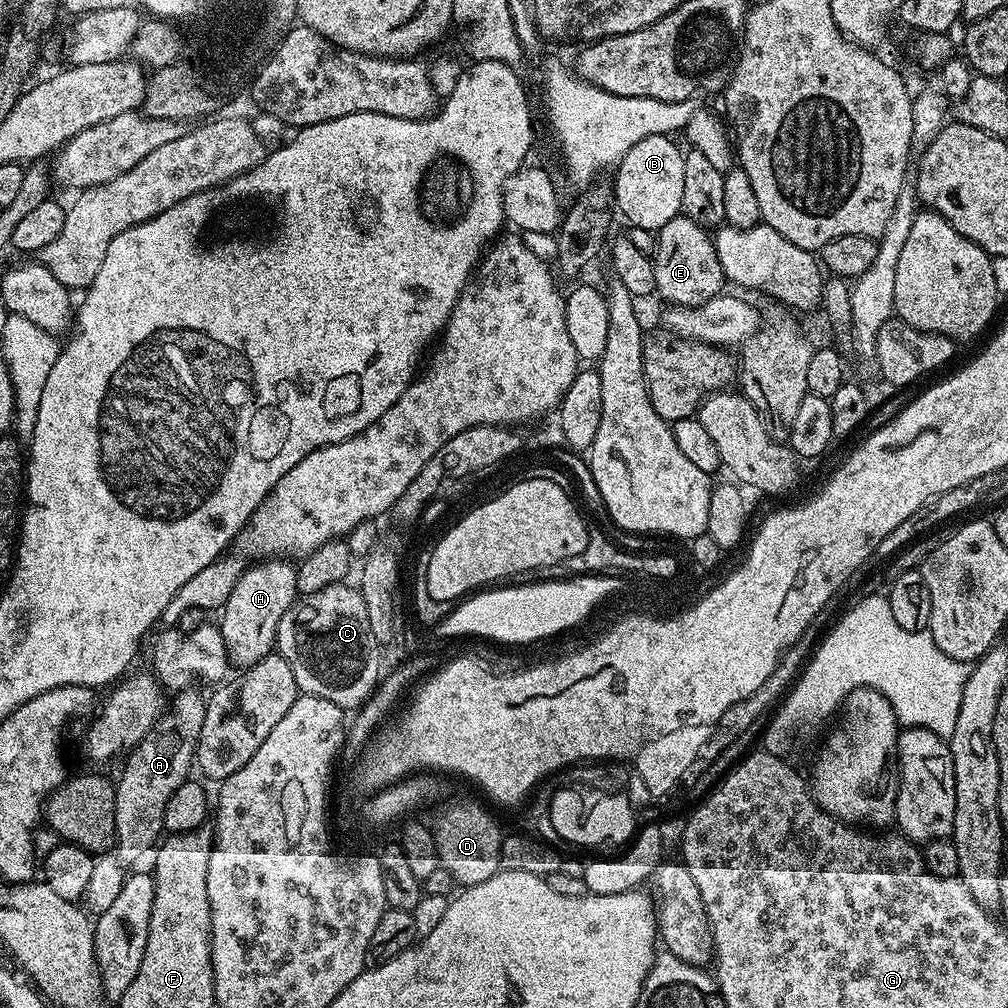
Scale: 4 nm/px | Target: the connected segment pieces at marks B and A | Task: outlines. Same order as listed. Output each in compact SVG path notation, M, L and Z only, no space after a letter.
M650 135L642 138L641 142L627 151L615 169L616 180L613 179L612 182L614 204L617 211L624 214L631 227L657 232L668 220L681 213L685 160L681 148L671 140L673 139L669 135Z
M191 686L177 691L173 700L171 697L167 715L152 731L145 734L143 742L136 745L123 761L125 764L120 772L120 780L115 781L114 852L125 865L132 866L135 860L142 859L148 851L149 855L157 847L164 832L166 802L170 802L174 790L178 790L178 786L189 779L191 772L188 771L194 768L196 741L200 738L202 722L206 718L205 693L195 692L196 690Z

